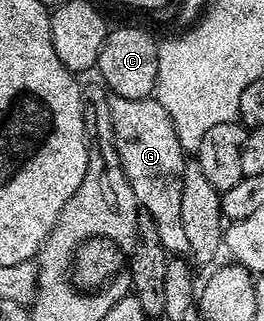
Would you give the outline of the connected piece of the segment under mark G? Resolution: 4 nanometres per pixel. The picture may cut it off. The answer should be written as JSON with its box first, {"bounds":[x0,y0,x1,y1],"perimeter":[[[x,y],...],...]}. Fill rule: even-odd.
{"bounds":[107,96,188,254],"perimeter":[[[110,96],[107,101],[107,120],[113,129],[113,145],[117,148],[121,166],[131,183],[131,191],[135,191],[137,204],[149,212],[151,219],[155,219],[155,231],[159,231],[159,243],[163,243],[166,254],[188,254],[187,235],[183,231],[181,221],[183,171],[187,164],[187,154],[185,148],[179,143],[179,135],[175,135],[171,115],[167,115],[167,111],[163,111],[163,107],[153,97],[123,99]]]}

